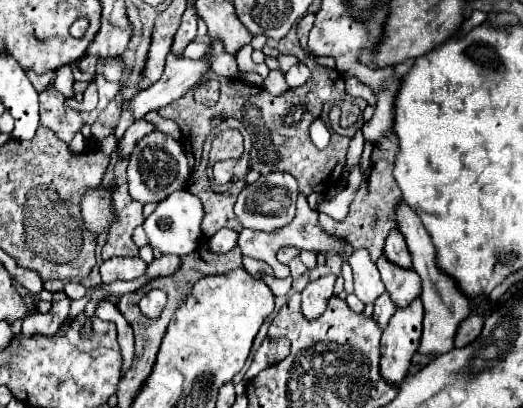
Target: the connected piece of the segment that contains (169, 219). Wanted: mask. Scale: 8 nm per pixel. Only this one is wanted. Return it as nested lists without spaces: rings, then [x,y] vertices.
[[[182,189],[178,193],[174,193],[174,197],[158,203],[156,211],[144,221],[144,231],[148,235],[148,241],[154,249],[158,249],[160,253],[172,253],[172,255],[188,255],[198,247],[200,241],[200,223],[204,219],[204,209],[202,209],[202,201],[198,197],[194,197],[188,189]]]

